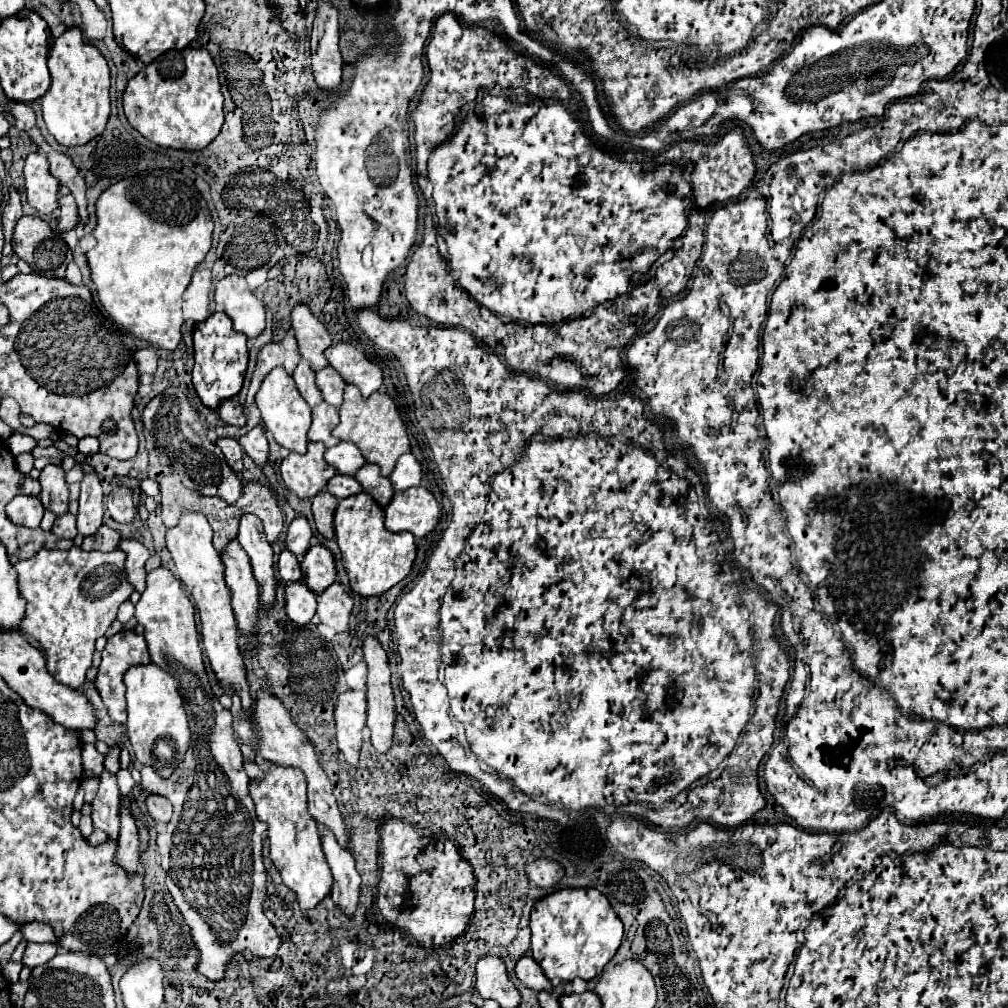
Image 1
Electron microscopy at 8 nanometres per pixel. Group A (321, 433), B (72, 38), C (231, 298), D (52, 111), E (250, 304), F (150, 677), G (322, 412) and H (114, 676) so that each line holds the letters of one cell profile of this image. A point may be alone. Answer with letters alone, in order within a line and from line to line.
A G
B D
C E
F
H

